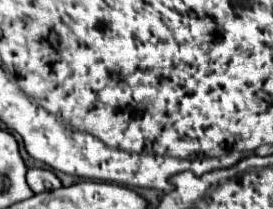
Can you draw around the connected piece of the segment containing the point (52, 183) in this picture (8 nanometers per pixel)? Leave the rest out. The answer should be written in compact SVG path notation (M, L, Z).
M29 169L27 171L27 185L33 189L33 193L43 193L49 189L59 189L61 181L49 169Z

